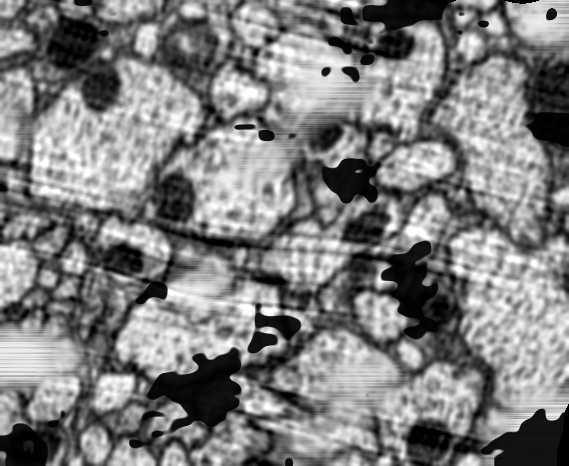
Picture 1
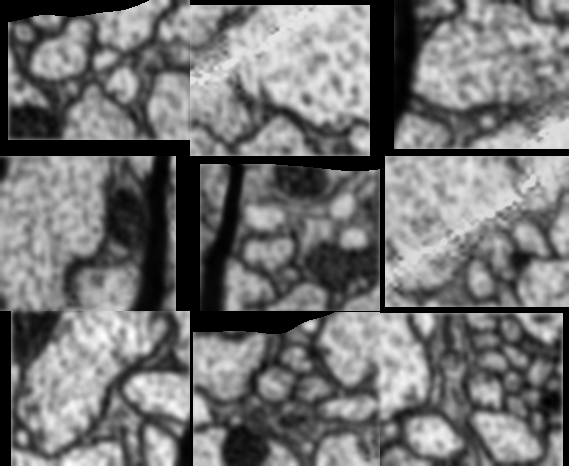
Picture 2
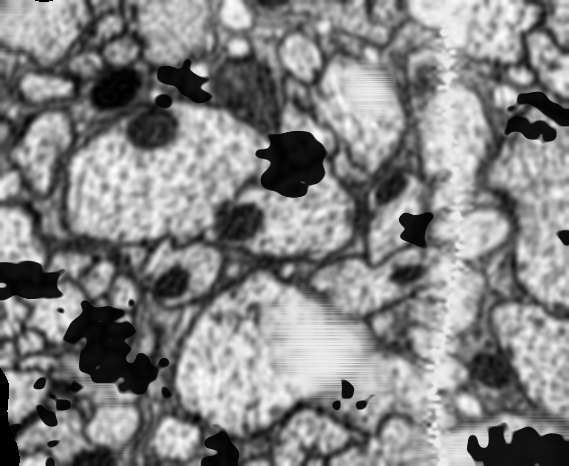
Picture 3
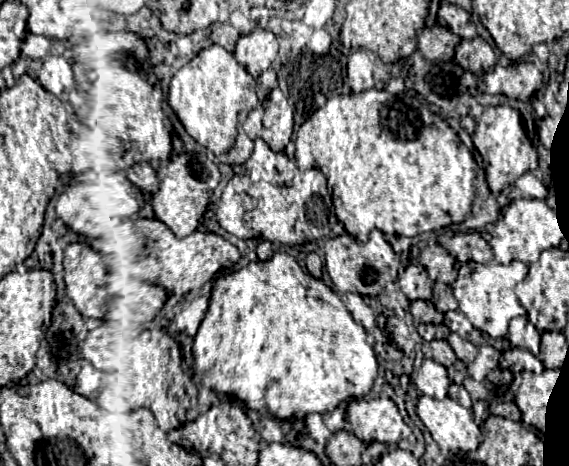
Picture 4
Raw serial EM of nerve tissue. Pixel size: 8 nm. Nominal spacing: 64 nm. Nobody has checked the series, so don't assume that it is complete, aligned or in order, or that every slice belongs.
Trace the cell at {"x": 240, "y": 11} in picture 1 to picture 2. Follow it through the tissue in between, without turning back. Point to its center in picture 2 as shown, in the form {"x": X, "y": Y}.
{"x": 263, "y": 253}

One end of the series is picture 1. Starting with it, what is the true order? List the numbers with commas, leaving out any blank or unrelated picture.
1, 3, 4, 2

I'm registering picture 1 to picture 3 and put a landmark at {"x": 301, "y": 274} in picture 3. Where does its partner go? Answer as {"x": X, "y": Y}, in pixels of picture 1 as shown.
{"x": 254, "y": 259}

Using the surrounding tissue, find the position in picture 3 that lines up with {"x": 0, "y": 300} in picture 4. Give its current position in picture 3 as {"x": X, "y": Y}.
{"x": 550, "y": 332}

